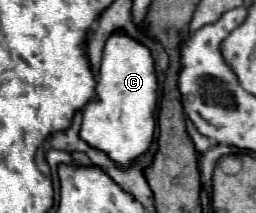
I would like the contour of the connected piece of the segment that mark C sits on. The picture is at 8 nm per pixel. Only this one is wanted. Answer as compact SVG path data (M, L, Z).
M121 31L113 33L103 49L95 99L83 107L81 139L87 141L91 147L105 151L119 165L127 167L133 163L135 157L145 153L153 141L155 103L157 77L149 49Z

